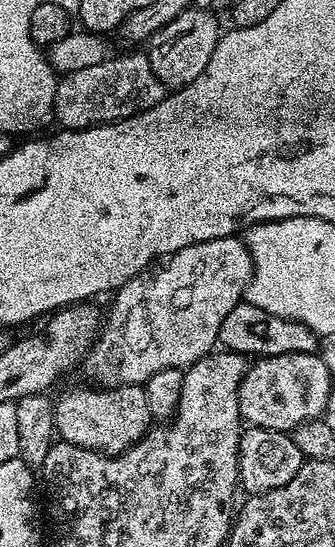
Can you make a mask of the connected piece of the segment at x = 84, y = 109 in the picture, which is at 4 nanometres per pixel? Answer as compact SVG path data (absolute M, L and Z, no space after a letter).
M146 54L119 55L101 61L101 65L89 65L89 69L77 69L66 72L55 84L55 106L53 119L59 122L60 128L68 131L84 131L86 127L97 127L101 123L116 123L122 119L133 117L145 109L153 109L163 99L165 88L153 73Z

